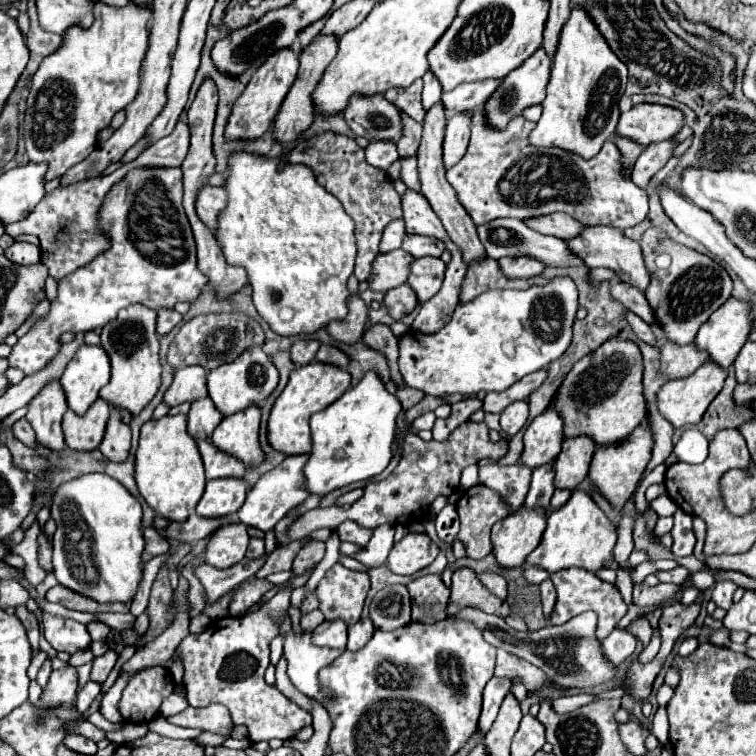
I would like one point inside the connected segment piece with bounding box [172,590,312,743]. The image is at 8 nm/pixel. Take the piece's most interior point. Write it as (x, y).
(226, 663)

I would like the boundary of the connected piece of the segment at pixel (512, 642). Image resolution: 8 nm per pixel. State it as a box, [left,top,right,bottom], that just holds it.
[452,608,614,688]

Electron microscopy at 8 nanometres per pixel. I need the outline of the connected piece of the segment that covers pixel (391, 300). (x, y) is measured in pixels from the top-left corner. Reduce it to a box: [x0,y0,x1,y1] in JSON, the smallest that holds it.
[384,284,418,320]

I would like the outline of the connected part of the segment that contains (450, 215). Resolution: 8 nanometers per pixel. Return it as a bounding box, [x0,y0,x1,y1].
[418,104,484,264]

